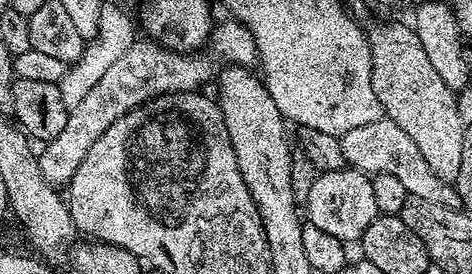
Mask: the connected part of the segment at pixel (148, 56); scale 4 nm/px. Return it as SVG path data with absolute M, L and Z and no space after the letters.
M150 40L134 42L125 56L120 56L109 64L105 76L93 84L89 96L85 96L85 100L81 100L81 104L77 104L77 108L68 113L65 128L61 128L59 135L50 139L43 151L38 151L41 176L45 176L50 186L66 187L73 180L77 168L81 168L81 160L85 160L89 148L97 144L99 137L118 118L163 94L180 94L203 88L211 78L211 66L205 59L195 57L199 56L191 52L169 50Z

